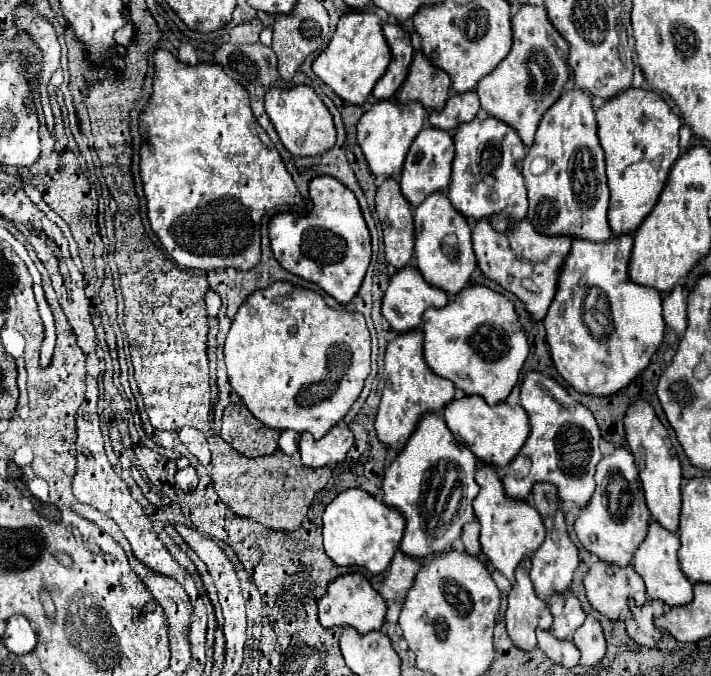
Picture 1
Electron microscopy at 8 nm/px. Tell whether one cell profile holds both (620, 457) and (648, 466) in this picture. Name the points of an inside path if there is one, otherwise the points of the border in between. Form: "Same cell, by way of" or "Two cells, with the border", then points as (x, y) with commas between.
Two cells, with the border (625, 444), (633, 453), (634, 463), (639, 471), (644, 497), (652, 519)

